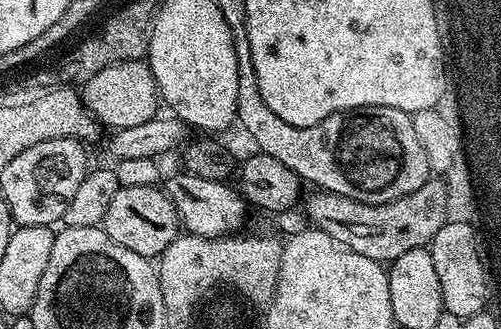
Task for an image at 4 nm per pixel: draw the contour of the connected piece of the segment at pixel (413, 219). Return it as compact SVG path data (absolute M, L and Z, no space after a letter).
M441 179L426 180L424 186L420 186L420 190L383 204L369 204L335 192L314 190L306 200L306 212L310 215L309 223L313 227L321 228L323 232L351 248L356 254L364 254L364 258L389 262L400 258L400 254L413 248L427 247L443 226L448 215L446 203L449 202L450 196L438 180Z

